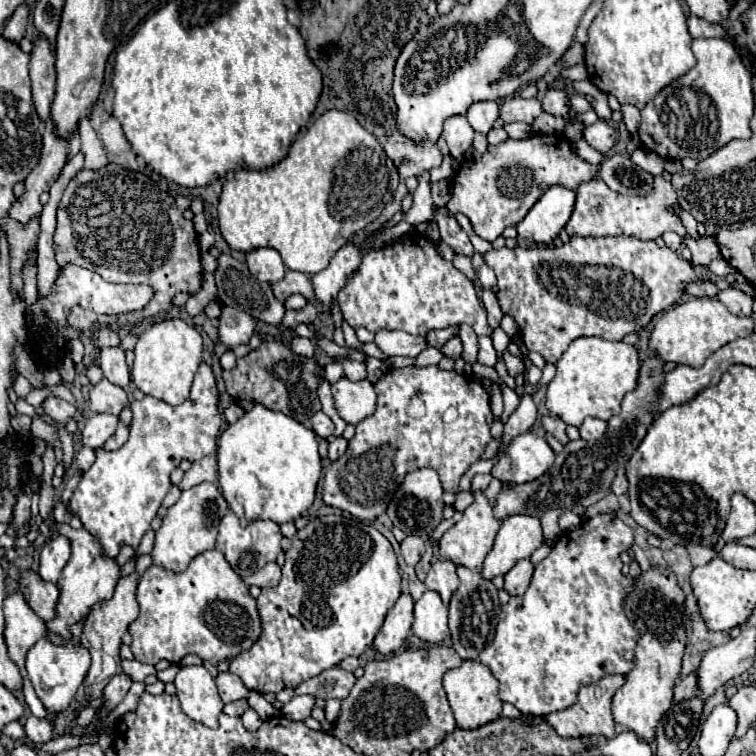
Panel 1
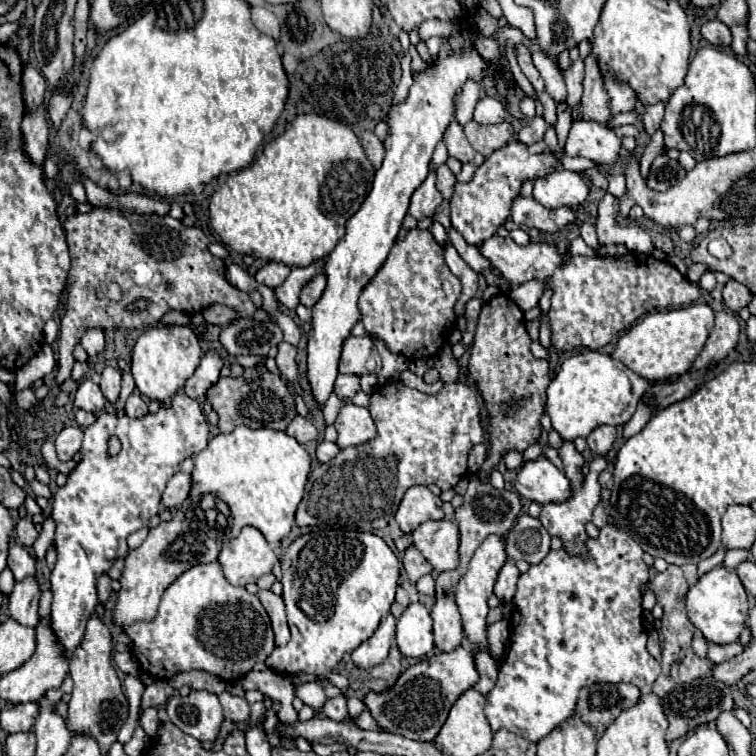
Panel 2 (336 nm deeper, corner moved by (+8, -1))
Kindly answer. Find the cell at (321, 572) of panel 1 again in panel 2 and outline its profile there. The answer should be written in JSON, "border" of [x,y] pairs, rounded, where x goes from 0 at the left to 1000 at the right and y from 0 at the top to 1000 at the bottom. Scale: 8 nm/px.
{"border":[[[429,700],[429,702],[413,702],[413,705],[402,705],[394,713],[389,713],[376,734],[376,745],[373,745],[373,792],[378,798],[378,813],[381,813],[381,829],[384,829],[384,848],[376,856],[365,856],[360,861],[360,866],[354,866],[352,880],[373,893],[389,893],[389,890],[407,890],[407,893],[418,893],[423,901],[431,901],[437,896],[437,890],[447,882],[450,872],[455,869],[455,864],[468,861],[479,848],[484,848],[503,827],[503,819],[507,819],[516,811],[516,803],[521,798],[521,782],[526,774],[526,761],[529,761],[529,742],[521,734],[521,729],[495,705],[481,705],[481,702],[466,702],[466,700]]]}

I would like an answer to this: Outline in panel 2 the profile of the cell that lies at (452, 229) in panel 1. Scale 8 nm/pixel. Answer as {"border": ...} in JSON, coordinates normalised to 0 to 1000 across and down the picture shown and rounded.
{"border":[[[566,229],[563,239],[548,253],[548,258],[542,263],[542,279],[540,282],[550,290],[574,287],[582,269],[585,269],[585,258],[577,250],[577,231]]]}

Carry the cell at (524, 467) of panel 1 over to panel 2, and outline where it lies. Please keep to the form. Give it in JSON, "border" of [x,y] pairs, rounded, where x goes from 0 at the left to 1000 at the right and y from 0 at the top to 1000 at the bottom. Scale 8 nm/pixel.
{"border":[[[720,602],[706,610],[696,610],[685,620],[680,644],[693,660],[709,663],[714,668],[728,663],[749,663],[757,649],[749,628],[741,626]]]}

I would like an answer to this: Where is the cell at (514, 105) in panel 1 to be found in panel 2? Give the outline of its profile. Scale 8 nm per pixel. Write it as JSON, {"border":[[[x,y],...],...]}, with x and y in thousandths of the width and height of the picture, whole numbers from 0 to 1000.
{"border":[[[622,160],[614,165],[614,176],[616,176],[622,192],[632,202],[638,202],[640,208],[648,208],[656,197],[667,194],[677,184],[680,171],[672,160],[664,160],[656,165],[635,165],[630,160]]]}

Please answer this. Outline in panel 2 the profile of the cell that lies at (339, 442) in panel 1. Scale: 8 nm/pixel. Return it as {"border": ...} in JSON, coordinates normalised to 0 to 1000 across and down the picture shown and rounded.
{"border":[[[426,583],[426,586],[421,586],[421,591],[418,591],[418,604],[421,604],[423,612],[434,612],[447,597],[450,597],[450,591],[447,591],[444,586]]]}

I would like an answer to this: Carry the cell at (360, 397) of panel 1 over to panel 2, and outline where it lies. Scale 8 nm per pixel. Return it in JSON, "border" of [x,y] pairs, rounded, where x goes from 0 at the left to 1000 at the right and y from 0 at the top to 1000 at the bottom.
{"border":[[[458,533],[452,536],[442,565],[447,570],[447,589],[463,591],[463,589],[479,589],[481,583],[492,581],[497,567],[495,567],[495,557],[487,546],[484,538],[468,536],[468,533]]]}

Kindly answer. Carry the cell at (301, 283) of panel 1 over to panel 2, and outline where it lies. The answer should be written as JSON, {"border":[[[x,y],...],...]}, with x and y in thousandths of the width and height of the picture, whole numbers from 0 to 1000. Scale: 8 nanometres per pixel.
{"border":[[[421,361],[421,364],[418,364],[415,369],[410,369],[407,377],[402,377],[402,382],[397,385],[397,401],[405,403],[405,406],[413,406],[413,403],[423,396],[429,380],[431,380],[431,364],[429,364],[429,361]]]}

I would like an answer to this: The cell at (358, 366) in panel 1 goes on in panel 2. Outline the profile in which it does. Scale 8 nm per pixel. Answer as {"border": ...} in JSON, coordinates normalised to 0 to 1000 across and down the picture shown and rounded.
{"border":[[[460,493],[460,496],[447,496],[444,499],[444,507],[442,507],[442,520],[447,522],[447,525],[468,525],[471,520],[474,520],[474,515],[476,515],[476,499],[474,496],[466,496],[466,493]]]}

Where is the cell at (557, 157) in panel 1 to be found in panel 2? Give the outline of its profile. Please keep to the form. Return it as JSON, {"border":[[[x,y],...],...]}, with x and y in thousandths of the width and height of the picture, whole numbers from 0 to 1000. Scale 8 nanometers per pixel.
{"border":[[[677,184],[669,194],[653,200],[627,229],[624,239],[603,242],[601,258],[595,263],[595,292],[598,300],[614,313],[619,324],[635,327],[643,316],[653,313],[659,300],[675,287],[675,271],[685,261],[688,247],[698,237],[714,237],[741,224],[735,205],[712,202],[704,205],[698,194]]]}

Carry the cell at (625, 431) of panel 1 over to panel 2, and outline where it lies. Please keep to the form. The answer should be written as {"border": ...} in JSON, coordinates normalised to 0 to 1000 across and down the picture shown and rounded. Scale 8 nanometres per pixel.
{"border":[[[622,634],[619,649],[614,655],[614,668],[603,673],[603,692],[608,700],[608,750],[601,755],[590,755],[582,758],[577,763],[577,782],[601,782],[601,776],[606,774],[606,766],[611,763],[611,758],[616,755],[619,742],[624,739],[630,724],[648,708],[648,705],[659,705],[659,708],[669,708],[683,687],[690,679],[690,665],[688,665],[688,655],[677,652],[672,647],[656,647],[651,644],[651,639],[638,636],[638,634]]]}

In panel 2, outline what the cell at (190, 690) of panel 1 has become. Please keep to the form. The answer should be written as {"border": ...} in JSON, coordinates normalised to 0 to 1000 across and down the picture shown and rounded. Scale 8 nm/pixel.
{"border":[[[254,911],[246,922],[225,922],[220,930],[220,940],[225,954],[235,964],[241,964],[246,972],[254,972],[267,983],[286,980],[286,972],[296,954],[288,922],[270,911]]]}

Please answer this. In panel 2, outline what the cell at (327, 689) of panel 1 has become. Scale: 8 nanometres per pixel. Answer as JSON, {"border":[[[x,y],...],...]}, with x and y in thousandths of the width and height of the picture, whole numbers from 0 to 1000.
{"border":[[[447,919],[447,922],[439,922],[439,925],[431,925],[426,940],[423,940],[429,948],[434,951],[442,951],[442,954],[452,954],[458,946],[460,946],[460,938],[458,938],[458,922],[455,919]]]}

